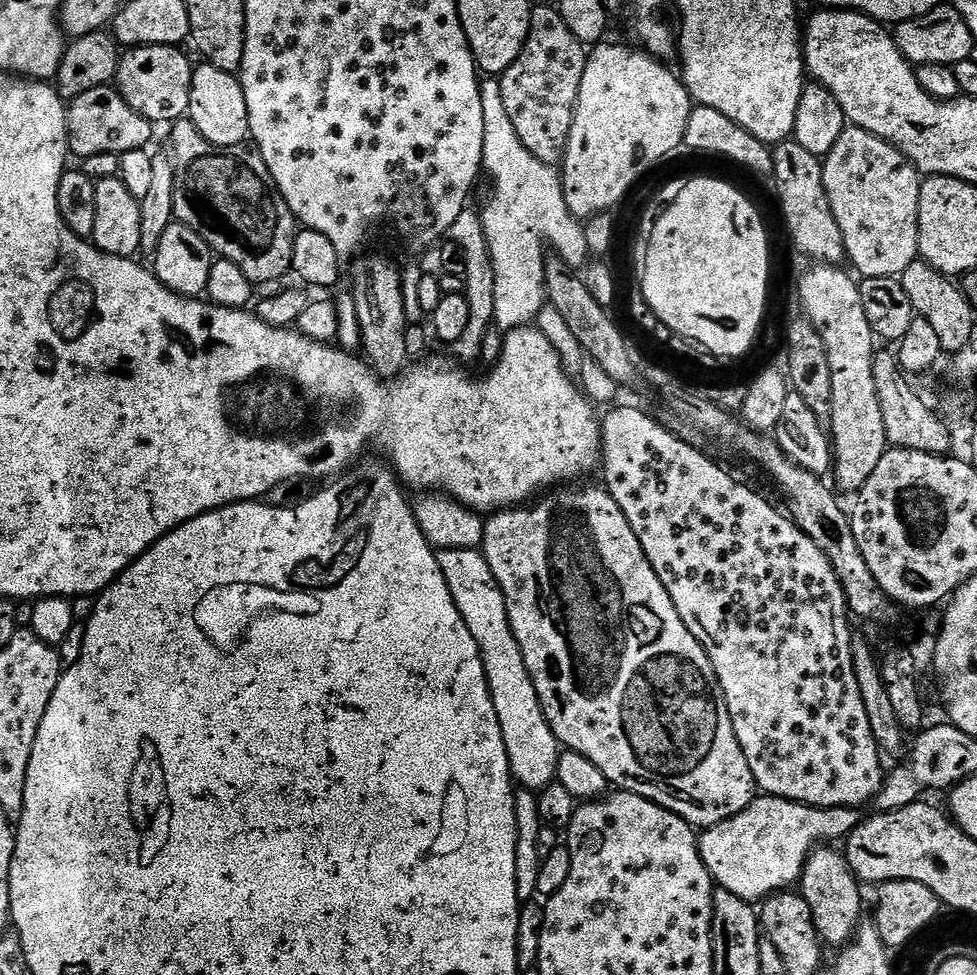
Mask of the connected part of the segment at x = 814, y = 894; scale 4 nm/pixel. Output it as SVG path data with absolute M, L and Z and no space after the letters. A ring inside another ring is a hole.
M817 846L804 863L804 872L798 881L798 891L806 898L814 914L814 926L825 945L844 946L855 937L857 928L862 923L860 911L864 900L860 897L861 881L850 870L845 853L835 852L832 846Z

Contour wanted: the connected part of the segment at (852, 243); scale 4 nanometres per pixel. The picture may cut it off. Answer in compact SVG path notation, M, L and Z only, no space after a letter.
M845 127L842 138L834 142L834 150L823 157L825 190L830 210L841 228L847 259L861 277L901 276L920 256L918 242L918 202L921 173L892 144L861 128Z

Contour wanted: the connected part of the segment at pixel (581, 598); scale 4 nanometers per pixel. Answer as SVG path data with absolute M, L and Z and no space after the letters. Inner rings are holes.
M564 486L559 490L549 491L527 506L497 510L484 522L482 551L486 562L490 562L490 570L494 570L494 578L500 583L500 589L506 598L510 626L514 630L514 638L518 638L522 658L526 658L526 670L530 670L534 690L538 690L546 722L550 722L550 730L554 730L561 745L567 751L586 754L586 758L590 758L590 762L594 762L594 766L602 770L609 785L654 801L658 806L681 816L693 828L703 830L726 818L734 818L734 814L742 814L742 810L750 806L758 789L756 780L750 774L750 762L746 762L746 754L742 754L742 746L738 746L738 738L730 722L730 710L724 701L718 674L714 674L714 666L698 638L694 638L694 634L686 630L686 622L682 622L674 602L670 602L670 594L666 594L666 586L662 586L658 574L654 574L654 566L650 566L618 502L614 502L612 495L603 486L574 487L578 486Z

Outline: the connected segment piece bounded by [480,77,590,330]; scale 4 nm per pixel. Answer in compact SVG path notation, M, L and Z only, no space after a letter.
M497 77L481 81L480 97L484 131L482 168L496 183L488 205L482 208L486 242L494 262L494 322L501 330L511 330L531 325L546 305L544 243L547 240L557 248L553 249L560 259L573 266L583 265L590 253L581 221L566 206L561 173L553 165L534 158L534 154L522 146L518 130L514 130L514 122L510 122L510 114L506 114Z

